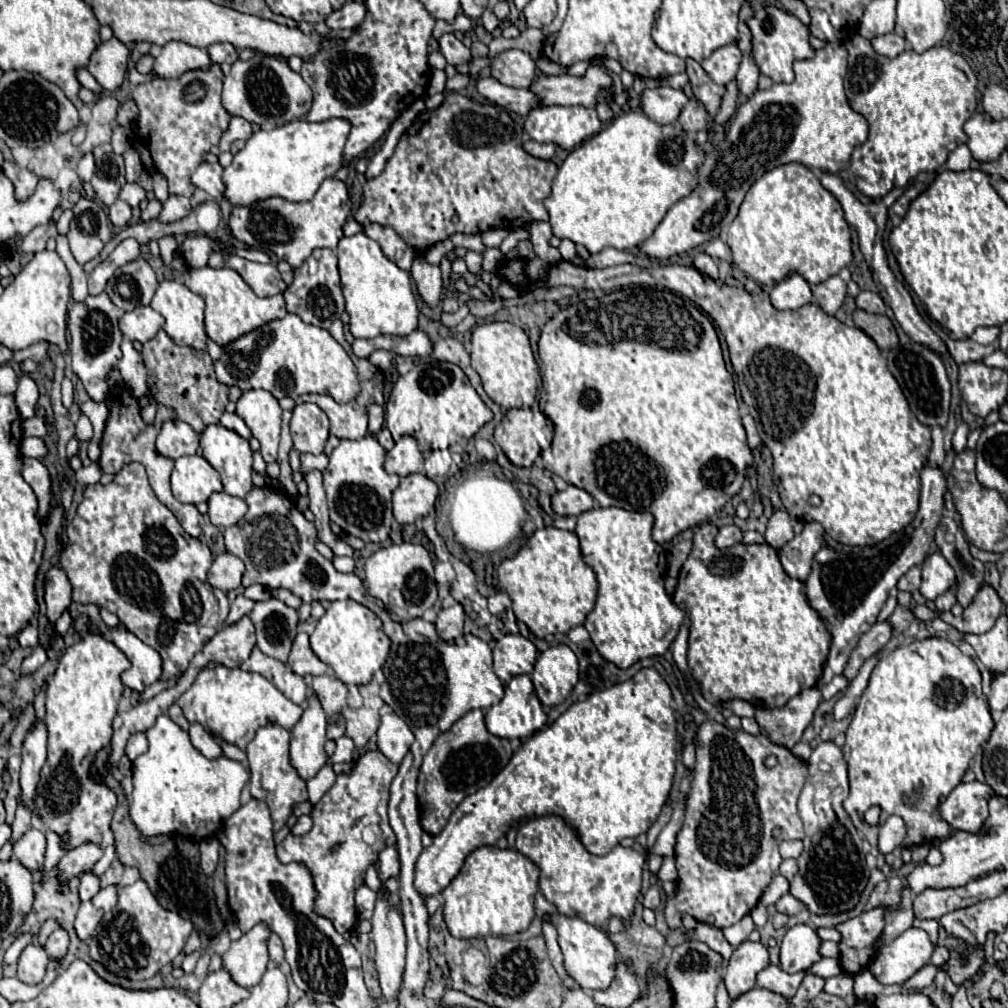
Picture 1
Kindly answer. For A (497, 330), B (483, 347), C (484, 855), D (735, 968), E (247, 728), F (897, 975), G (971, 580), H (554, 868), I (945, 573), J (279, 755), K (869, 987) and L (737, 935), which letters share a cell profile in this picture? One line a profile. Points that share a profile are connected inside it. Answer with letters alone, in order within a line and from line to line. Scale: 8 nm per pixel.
A B
C
D
E
F
G
H
I
J
K
L

